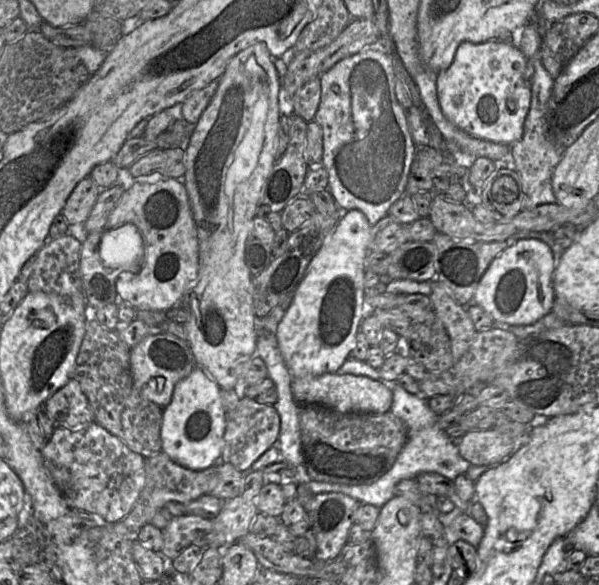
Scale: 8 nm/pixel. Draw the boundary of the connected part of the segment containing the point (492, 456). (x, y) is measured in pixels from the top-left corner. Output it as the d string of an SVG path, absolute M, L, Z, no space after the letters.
M490 429L466 432L458 451L471 465L492 467L509 458L521 445L522 439Z

